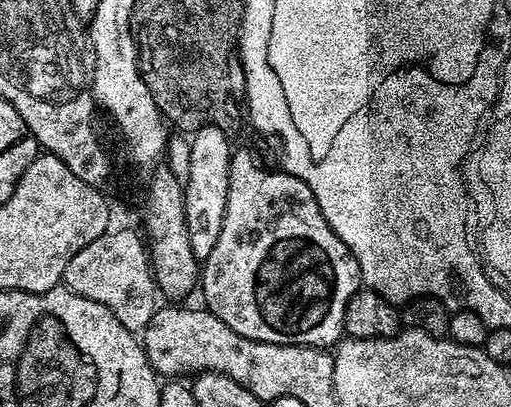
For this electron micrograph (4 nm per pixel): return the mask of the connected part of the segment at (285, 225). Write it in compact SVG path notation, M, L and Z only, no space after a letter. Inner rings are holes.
M239 148L233 150L229 169L229 187L227 188L227 212L223 216L223 229L219 232L219 241L215 243L211 256L207 256L200 267L199 294L201 290L202 296L205 297L204 305L209 311L219 320L223 320L223 324L227 324L227 328L231 328L239 336L247 336L256 342L279 344L280 346L333 348L345 334L347 300L351 300L353 293L362 289L363 286L359 264L353 253L347 248L347 244L343 244L343 240L339 240L339 236L335 236L335 232L327 224L327 220L323 220L323 212L319 212L319 204L315 200L315 196L311 196L311 188L307 188L307 184L303 184L303 180L299 180L293 174L277 170L264 170L257 163L256 156L249 150L239 150Z

